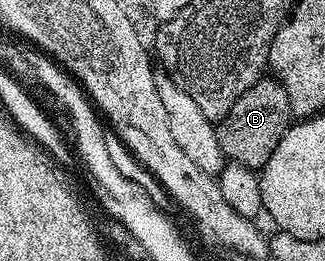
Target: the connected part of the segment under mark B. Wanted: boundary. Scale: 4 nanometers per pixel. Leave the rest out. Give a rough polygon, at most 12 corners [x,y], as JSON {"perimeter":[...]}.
{"perimeter":[[265,75],[216,125],[229,162],[259,171],[293,121]]}

